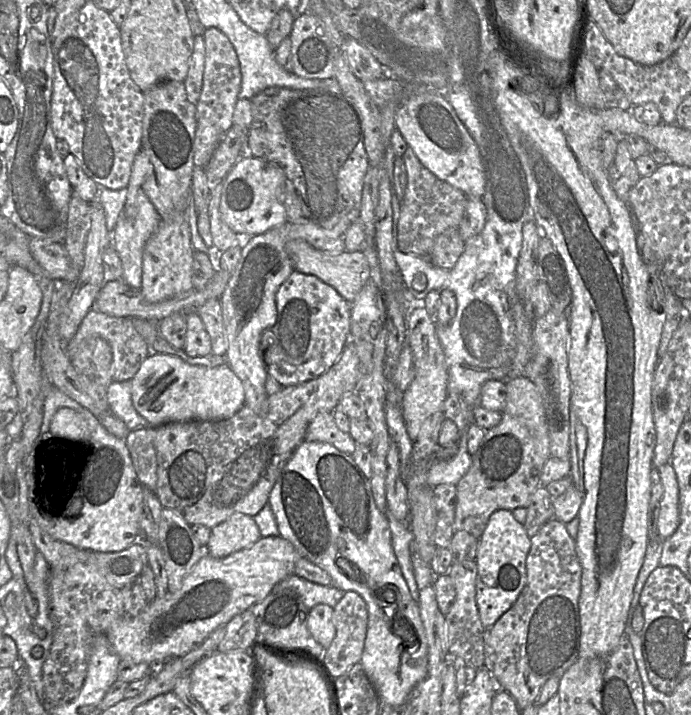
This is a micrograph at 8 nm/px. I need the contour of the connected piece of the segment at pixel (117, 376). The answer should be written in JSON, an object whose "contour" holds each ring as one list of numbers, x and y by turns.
{"contour":[[92,308,81,322,75,336,66,344,66,352,71,353,86,338,103,338,108,342,112,351,110,374,113,382,131,380,150,354,150,347,136,330,133,319,139,318,114,317]]}

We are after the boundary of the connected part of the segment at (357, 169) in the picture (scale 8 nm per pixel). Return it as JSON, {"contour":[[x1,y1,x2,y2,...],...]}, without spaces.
{"contour":[[269,87,250,100,252,120,245,152,280,166,300,199,304,218,323,228,329,236,344,238,347,229,360,221,364,177,369,166,358,108,342,93,321,88]]}

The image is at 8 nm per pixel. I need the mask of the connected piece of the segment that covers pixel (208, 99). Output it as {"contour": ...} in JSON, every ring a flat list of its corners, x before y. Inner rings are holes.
{"contour":[[205,28,202,36,205,43,205,65,202,90,196,103,196,120,207,121,225,133,233,125,233,112,239,99,240,65,233,45,219,29]]}

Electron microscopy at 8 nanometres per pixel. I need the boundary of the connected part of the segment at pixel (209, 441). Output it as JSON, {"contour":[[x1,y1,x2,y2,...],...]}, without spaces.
{"contour":[[375,241,367,242,361,250,368,262,368,278,350,304,351,332,341,355,336,362,316,379,285,386,268,396,269,411,266,416,256,414,244,405,234,416,219,421,167,422,156,427,154,447,157,460,157,486,155,494,163,507,182,516,188,524,202,524,214,528,236,513,255,516,267,503,277,478,298,446,305,440,310,422,319,413,333,412,341,398,355,392,360,379,360,365,371,361,372,349,377,334,386,326,387,310,382,296,381,271]]}

